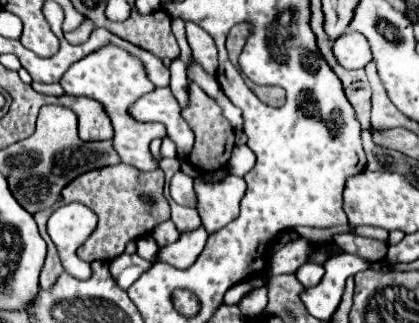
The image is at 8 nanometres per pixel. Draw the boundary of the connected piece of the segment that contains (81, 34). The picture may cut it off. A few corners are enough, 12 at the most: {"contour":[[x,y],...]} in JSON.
{"contour":[[87,18],[79,28],[67,32],[71,44],[87,40],[95,24]]}

